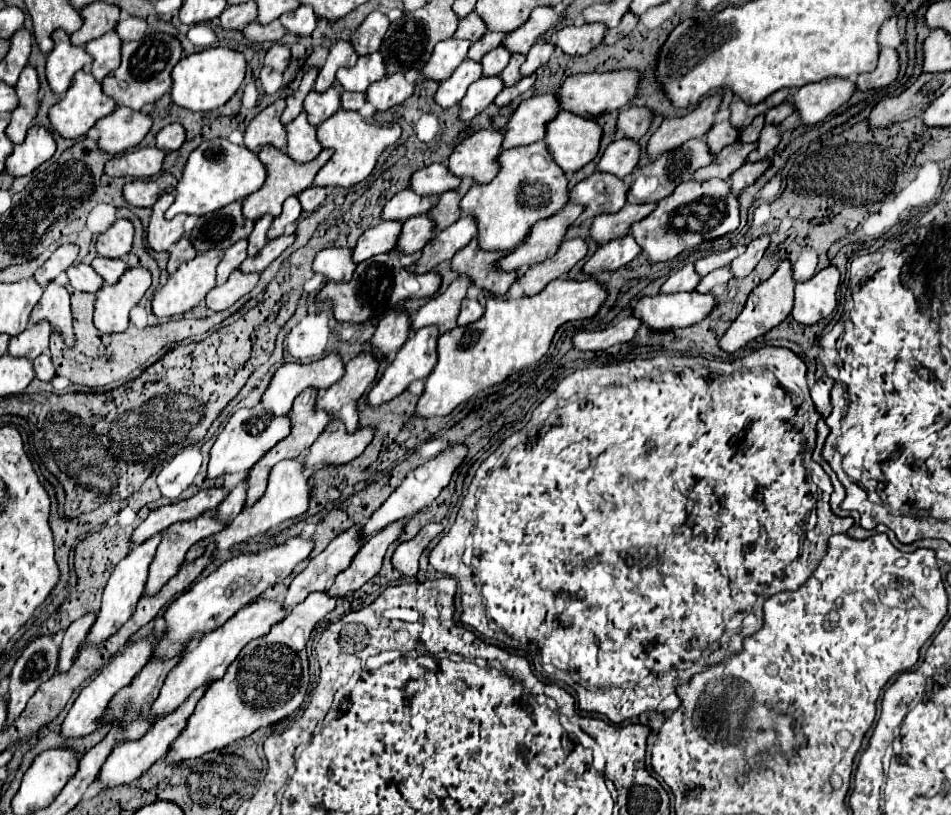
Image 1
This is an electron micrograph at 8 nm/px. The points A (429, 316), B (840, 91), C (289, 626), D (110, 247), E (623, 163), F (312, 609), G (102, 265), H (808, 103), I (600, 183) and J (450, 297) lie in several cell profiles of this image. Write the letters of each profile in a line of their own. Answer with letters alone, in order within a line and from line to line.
A J
B H
C F
D
E
G
I

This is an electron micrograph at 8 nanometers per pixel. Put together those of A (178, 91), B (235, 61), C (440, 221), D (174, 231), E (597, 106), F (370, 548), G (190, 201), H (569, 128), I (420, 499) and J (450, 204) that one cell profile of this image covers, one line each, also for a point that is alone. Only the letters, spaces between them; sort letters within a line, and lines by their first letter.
A B
C J
D
E
F
G
H
I

